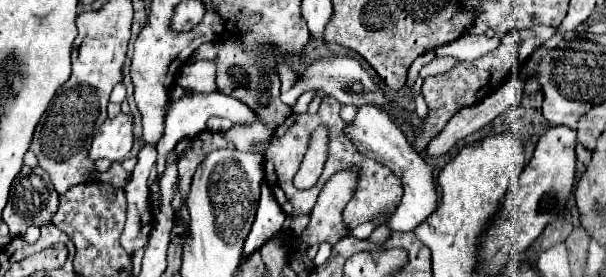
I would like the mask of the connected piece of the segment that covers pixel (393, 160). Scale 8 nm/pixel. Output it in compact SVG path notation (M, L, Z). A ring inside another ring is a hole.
M372 105L358 107L358 115L350 123L350 127L346 129L346 133L356 143L360 153L368 155L374 161L384 163L386 167L390 167L396 173L396 177L402 179L404 197L402 197L396 213L390 217L388 227L394 231L402 231L402 229L416 229L418 225L422 225L438 207L438 189L434 183L434 167L424 159L422 153L416 153L410 147L410 141L396 127L396 123L392 123L390 117L386 117L380 109L372 107Z

